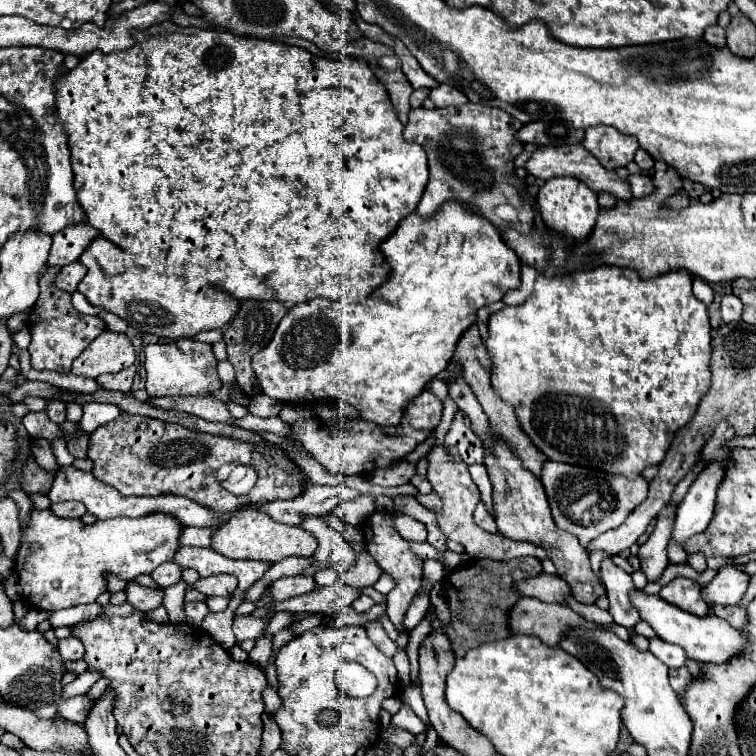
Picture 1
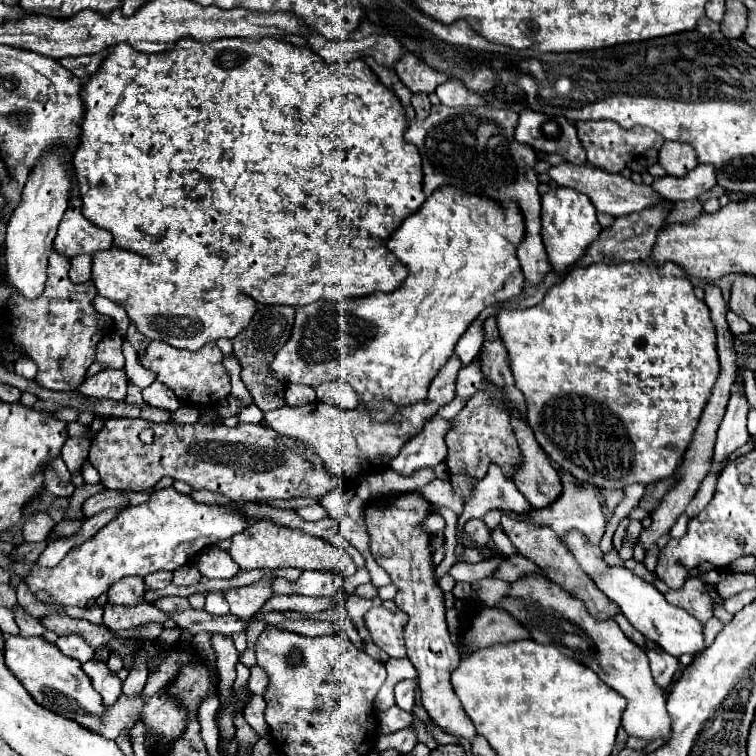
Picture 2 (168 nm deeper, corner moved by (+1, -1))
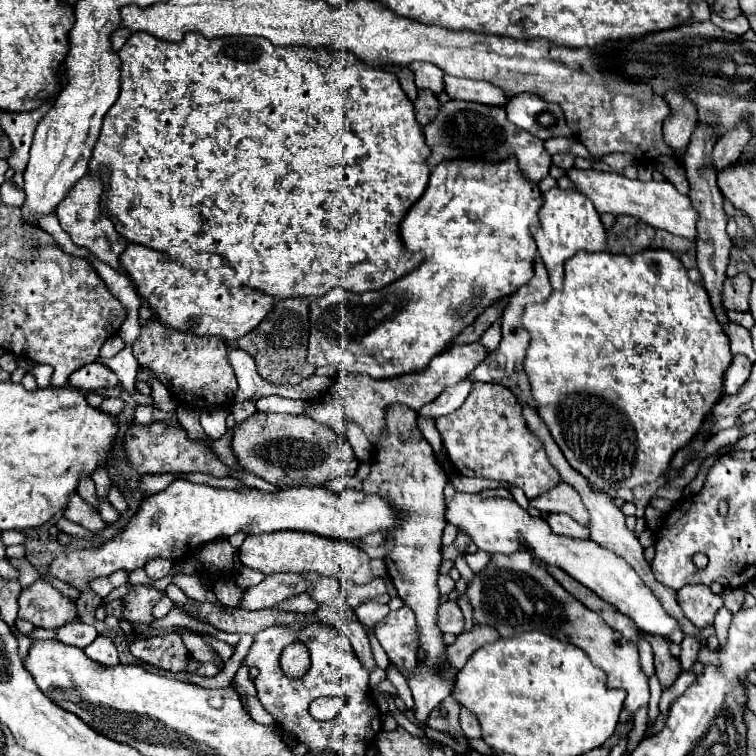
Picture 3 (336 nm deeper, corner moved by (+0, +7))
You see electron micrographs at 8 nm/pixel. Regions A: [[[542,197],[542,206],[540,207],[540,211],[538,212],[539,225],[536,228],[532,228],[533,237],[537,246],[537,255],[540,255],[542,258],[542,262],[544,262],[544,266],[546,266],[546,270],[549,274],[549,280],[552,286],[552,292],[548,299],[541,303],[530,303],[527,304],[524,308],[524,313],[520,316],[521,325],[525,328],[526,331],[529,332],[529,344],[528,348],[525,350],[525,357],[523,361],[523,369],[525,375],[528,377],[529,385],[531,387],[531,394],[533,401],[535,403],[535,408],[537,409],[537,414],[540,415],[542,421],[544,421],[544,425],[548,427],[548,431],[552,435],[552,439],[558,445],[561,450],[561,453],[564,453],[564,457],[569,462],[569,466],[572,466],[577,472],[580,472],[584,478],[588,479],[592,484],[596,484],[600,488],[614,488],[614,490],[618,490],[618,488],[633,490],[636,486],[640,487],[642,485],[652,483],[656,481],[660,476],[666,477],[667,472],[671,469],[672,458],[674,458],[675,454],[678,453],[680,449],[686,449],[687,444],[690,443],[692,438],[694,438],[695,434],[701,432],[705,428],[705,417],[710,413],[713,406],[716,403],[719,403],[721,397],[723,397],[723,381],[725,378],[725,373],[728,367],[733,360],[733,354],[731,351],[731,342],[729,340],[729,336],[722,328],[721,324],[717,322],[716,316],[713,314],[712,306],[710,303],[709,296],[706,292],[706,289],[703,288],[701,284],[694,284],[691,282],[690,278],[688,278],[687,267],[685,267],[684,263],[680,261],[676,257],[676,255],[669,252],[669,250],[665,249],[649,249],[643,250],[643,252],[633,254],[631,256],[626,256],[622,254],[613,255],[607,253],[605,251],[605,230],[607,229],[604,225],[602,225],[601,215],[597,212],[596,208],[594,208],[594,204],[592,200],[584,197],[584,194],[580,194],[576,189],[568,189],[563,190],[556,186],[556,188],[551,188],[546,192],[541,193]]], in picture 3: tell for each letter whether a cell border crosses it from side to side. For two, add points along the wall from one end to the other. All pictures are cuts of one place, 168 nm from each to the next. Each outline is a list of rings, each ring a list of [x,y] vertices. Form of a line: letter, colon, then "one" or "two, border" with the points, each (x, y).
A: two, border (604, 251), (578, 251), (564, 264), (564, 278), (560, 288), (552, 289)

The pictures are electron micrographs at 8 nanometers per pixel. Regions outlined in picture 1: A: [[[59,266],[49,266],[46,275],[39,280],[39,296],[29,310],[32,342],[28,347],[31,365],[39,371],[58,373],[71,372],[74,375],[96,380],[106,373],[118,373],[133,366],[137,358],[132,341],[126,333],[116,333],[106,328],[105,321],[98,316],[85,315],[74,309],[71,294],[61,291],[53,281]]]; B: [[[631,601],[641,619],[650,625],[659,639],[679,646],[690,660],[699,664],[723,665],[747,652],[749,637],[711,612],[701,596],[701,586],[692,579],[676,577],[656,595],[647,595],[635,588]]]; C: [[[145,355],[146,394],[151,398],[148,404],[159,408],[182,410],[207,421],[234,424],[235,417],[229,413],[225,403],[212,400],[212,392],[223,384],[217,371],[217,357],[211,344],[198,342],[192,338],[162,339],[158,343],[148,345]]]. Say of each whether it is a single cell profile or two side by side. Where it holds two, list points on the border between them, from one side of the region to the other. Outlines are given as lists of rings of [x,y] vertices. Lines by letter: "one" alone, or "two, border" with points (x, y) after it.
A: two, border (107, 330), (101, 332), (72, 362), (71, 371)
B: two, border (658, 596), (685, 611), (699, 616), (711, 612)
C: two, border (209, 397), (207, 395), (177, 395), (154, 396), (151, 398)

